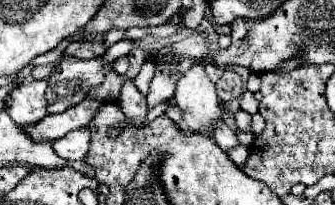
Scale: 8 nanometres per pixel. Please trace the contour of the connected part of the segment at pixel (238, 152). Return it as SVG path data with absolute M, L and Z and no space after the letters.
M238 145L238 147L234 147L234 151L228 153L228 157L230 157L238 167L244 165L244 161L248 159L248 155L250 155L250 151L248 151L248 147L244 147L244 145Z

